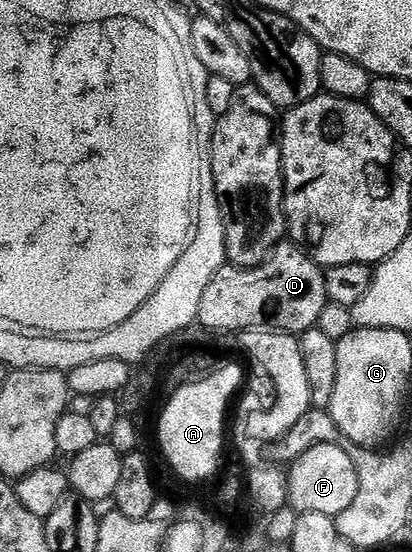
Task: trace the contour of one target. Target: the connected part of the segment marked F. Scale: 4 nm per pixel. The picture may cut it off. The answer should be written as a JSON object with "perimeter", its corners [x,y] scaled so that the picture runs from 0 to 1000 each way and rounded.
{"perimeter":[[[823,801],[765,803],[743,821],[706,833],[697,848],[699,906],[721,928],[791,929],[820,935],[840,929],[859,915],[859,899],[869,893],[869,857],[859,835]]]}

